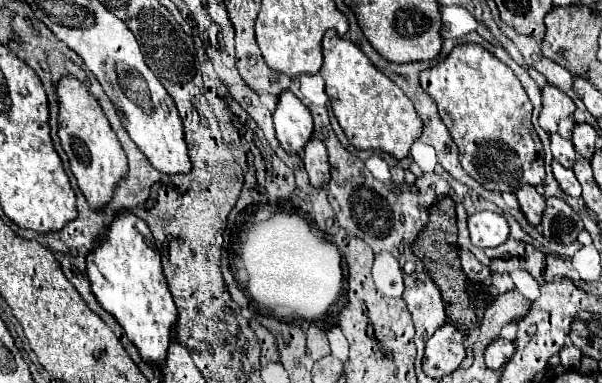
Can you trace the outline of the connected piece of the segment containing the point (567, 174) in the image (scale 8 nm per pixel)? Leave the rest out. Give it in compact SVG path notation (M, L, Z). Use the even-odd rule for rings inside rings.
M553 161L551 167L553 167L555 179L559 181L561 189L563 189L567 195L571 195L571 197L581 197L581 185L579 185L573 169L565 169L565 167L561 167L557 161Z

